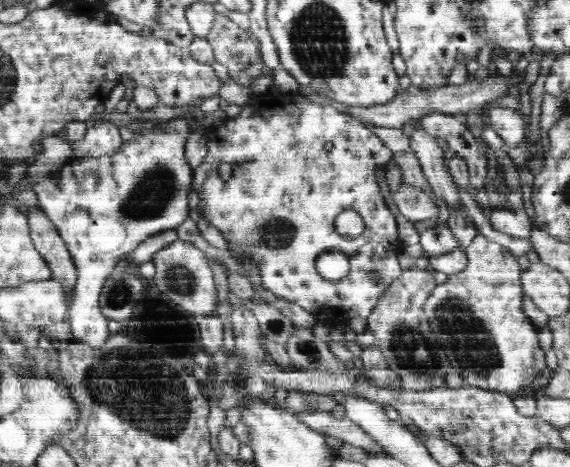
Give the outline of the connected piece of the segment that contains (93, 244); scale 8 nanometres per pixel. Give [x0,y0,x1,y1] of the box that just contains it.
[32,119,193,348]

